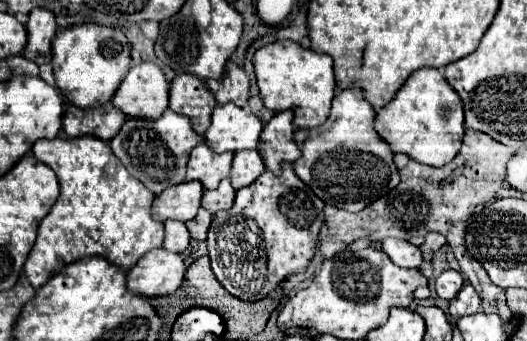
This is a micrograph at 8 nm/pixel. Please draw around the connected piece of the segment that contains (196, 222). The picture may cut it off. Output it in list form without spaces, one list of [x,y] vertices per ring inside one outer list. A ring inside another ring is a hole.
[[[200,207],[198,209],[198,215],[192,221],[186,223],[188,229],[190,229],[190,235],[194,239],[198,239],[198,241],[204,241],[206,239],[206,233],[208,233],[208,227],[210,227],[210,221],[212,221],[212,213],[206,211],[204,207]]]

